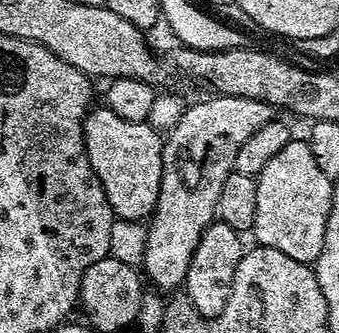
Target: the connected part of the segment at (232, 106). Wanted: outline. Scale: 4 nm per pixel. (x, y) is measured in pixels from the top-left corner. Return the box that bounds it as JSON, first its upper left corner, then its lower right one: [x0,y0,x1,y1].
[140,94,276,294]

